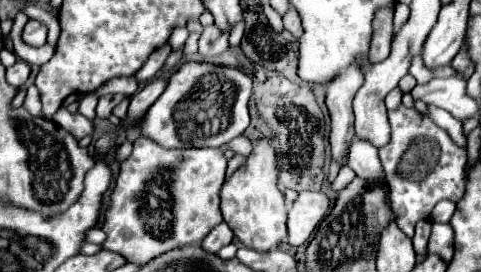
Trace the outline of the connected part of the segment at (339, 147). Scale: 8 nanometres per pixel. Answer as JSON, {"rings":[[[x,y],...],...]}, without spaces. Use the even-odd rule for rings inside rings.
{"rings":[[[353,62],[345,72],[330,81],[326,92],[325,104],[330,112],[328,142],[330,142],[332,162],[340,162],[342,166],[348,162],[346,152],[348,144],[354,138],[352,98],[363,82],[364,75],[360,67]]]}

